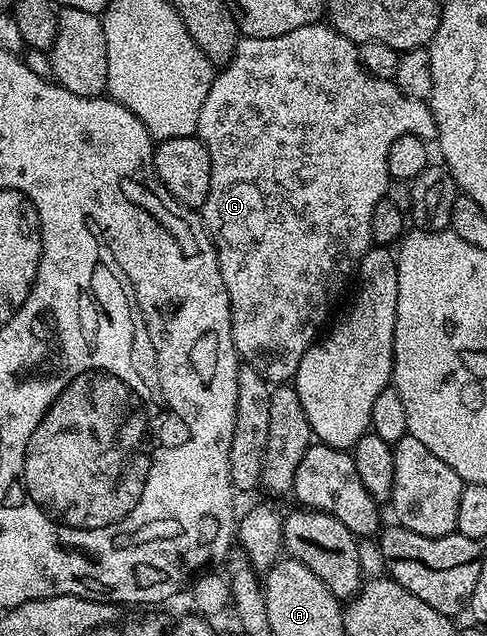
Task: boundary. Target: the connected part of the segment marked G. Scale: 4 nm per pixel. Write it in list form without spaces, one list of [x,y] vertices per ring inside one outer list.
[[[321,21],[300,27],[291,33],[283,33],[279,37],[238,38],[233,56],[214,74],[213,84],[207,93],[207,101],[203,101],[203,109],[199,109],[197,122],[197,135],[211,157],[211,189],[207,193],[207,201],[199,208],[199,214],[201,220],[205,222],[209,238],[213,240],[213,248],[217,250],[219,269],[223,273],[223,285],[227,285],[231,333],[237,354],[248,366],[257,370],[270,385],[284,384],[296,375],[303,353],[307,353],[307,349],[326,326],[325,318],[329,315],[329,306],[340,297],[341,290],[345,287],[345,278],[352,271],[354,274],[358,270],[361,258],[367,254],[373,243],[371,215],[357,215],[357,199],[376,199],[379,202],[386,198],[391,182],[387,169],[387,149],[391,149],[391,141],[404,135],[418,135],[421,139],[429,141],[436,134],[433,110],[426,100],[407,97],[397,88],[393,79],[380,79],[366,71],[358,44],[352,43],[334,27]]]

